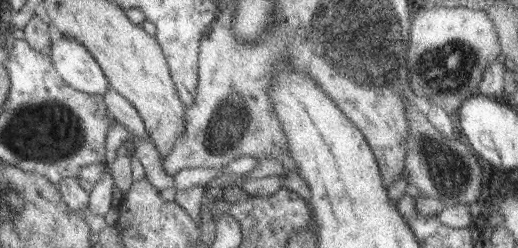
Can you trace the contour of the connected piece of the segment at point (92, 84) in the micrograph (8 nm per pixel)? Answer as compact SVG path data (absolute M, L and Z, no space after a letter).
M63 36L47 51L57 73L71 88L102 96L111 88L101 66L78 40Z

